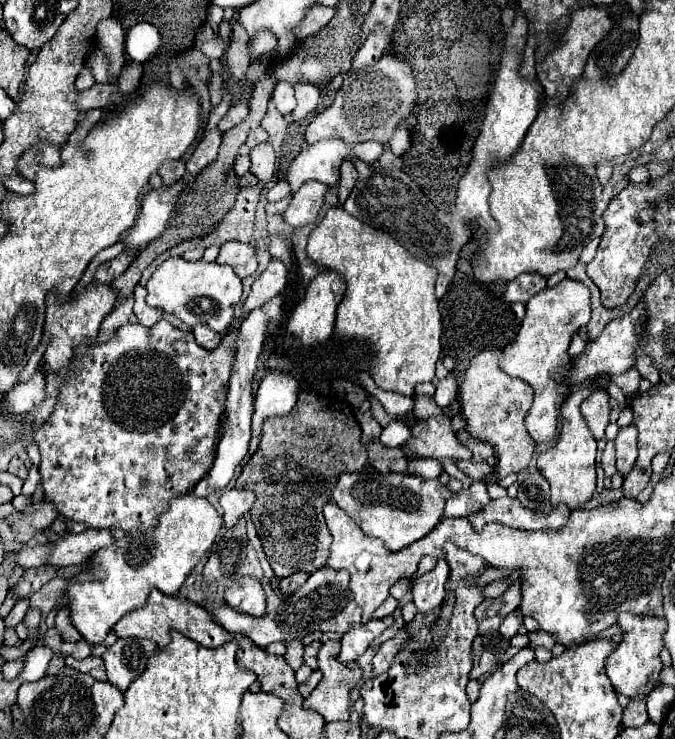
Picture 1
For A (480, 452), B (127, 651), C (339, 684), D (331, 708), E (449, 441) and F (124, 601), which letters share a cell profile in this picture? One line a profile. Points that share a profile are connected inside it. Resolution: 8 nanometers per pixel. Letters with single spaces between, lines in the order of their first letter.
A
B
C D
E
F

